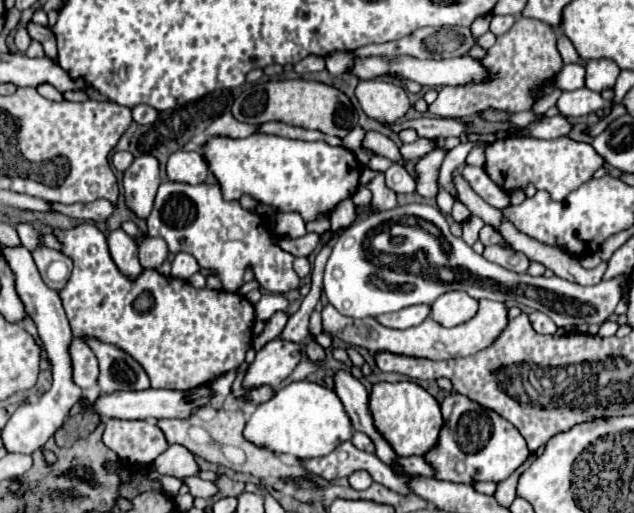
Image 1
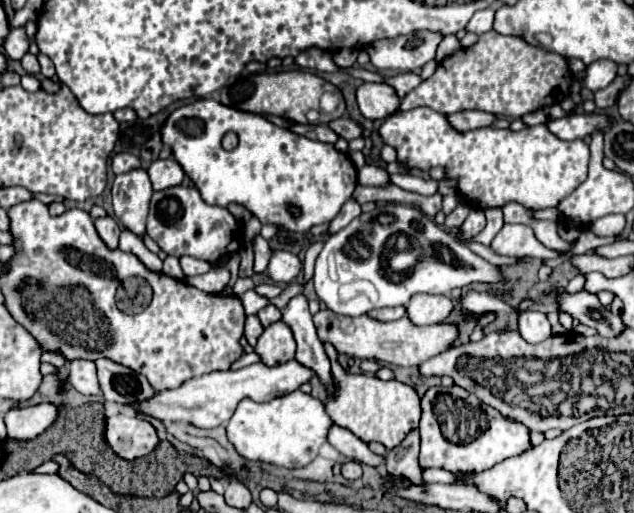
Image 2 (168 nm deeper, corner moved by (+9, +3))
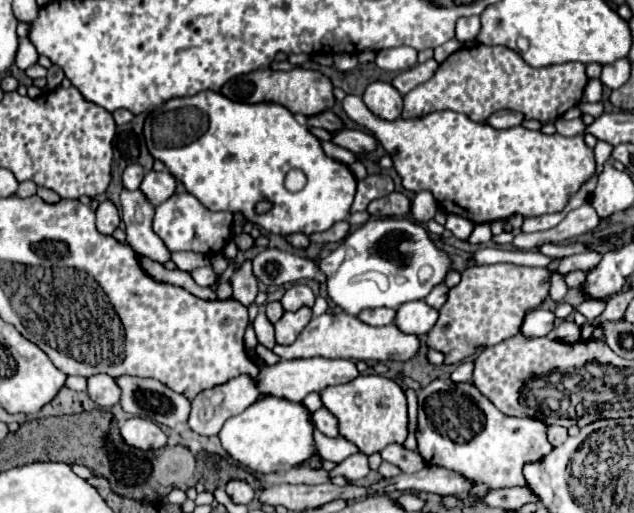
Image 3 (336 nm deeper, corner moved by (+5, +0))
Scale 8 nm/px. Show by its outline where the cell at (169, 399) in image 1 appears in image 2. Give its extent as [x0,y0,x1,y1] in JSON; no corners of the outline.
[141,359,313,429]

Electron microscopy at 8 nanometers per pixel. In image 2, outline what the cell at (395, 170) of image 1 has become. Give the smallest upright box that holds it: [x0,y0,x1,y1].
[357,165,389,185]

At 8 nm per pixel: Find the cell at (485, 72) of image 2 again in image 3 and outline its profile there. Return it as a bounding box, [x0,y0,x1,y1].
[403,46,587,122]

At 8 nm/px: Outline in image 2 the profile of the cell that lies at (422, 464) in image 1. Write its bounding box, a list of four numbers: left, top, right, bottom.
[327,423,385,467]

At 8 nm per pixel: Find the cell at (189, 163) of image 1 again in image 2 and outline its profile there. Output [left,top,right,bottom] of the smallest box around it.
[147,159,185,191]

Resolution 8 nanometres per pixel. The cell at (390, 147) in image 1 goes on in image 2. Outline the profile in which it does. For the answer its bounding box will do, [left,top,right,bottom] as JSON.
[329,117,361,141]

